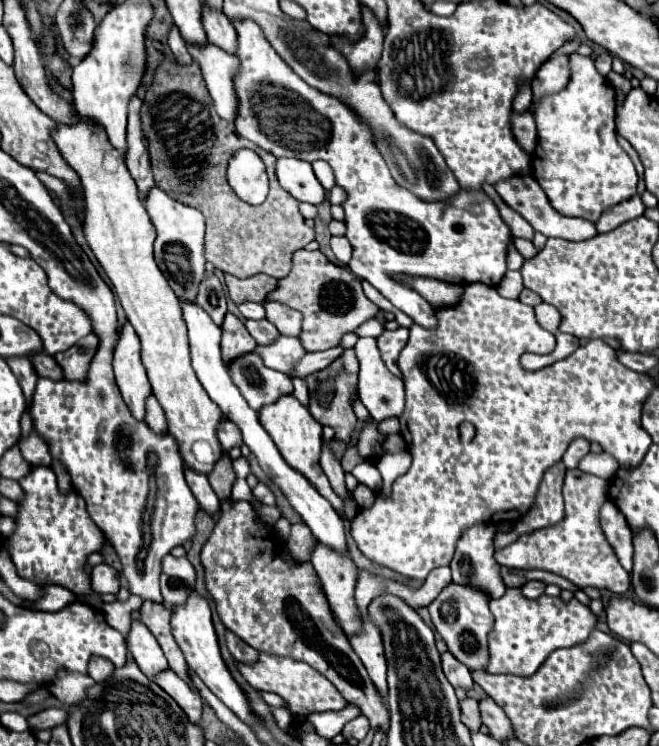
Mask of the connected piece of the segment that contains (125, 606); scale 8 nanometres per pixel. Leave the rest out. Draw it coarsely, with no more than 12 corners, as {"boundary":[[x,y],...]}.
{"boundary":[[139,596],[103,604],[101,612],[123,636],[131,626],[131,612],[139,610]]}

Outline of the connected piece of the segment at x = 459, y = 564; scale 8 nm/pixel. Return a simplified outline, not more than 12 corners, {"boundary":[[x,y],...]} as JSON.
{"boundary":[[479,522],[457,540],[453,582],[505,594],[493,560],[497,526]]}

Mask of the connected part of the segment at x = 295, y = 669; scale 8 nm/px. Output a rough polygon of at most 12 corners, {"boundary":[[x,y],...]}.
{"boundary":[[259,652],[237,670],[255,690],[281,696],[297,728],[347,700],[321,672]]}

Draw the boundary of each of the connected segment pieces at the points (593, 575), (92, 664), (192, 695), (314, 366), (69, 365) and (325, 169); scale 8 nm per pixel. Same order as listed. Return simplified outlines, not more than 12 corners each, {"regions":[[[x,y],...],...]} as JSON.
{"regions":[[[569,470],[565,518],[495,550],[501,566],[625,594],[599,528],[609,482]],[[101,656],[89,660],[89,676],[105,682],[115,666]],[[171,668],[155,682],[199,724],[203,700]],[[343,348],[311,352],[297,362],[289,378],[307,378],[327,368]],[[97,334],[55,354],[63,380],[85,380]],[[313,162],[321,186],[335,186],[333,170],[327,162]]]}

